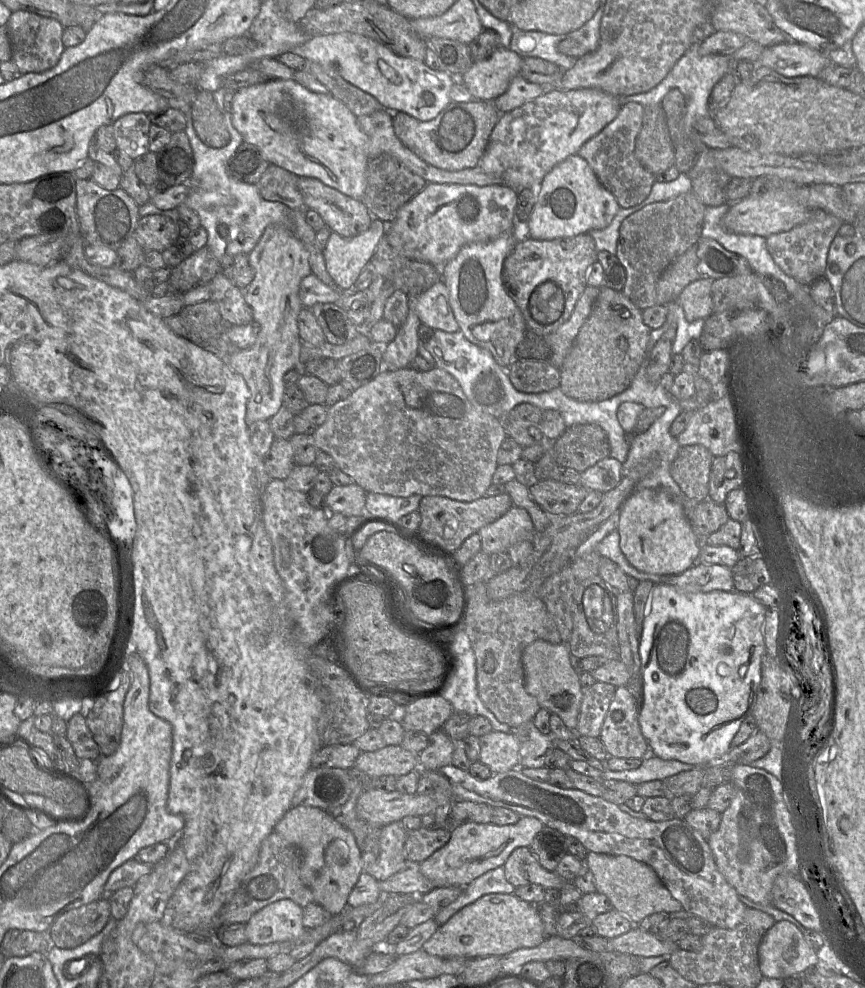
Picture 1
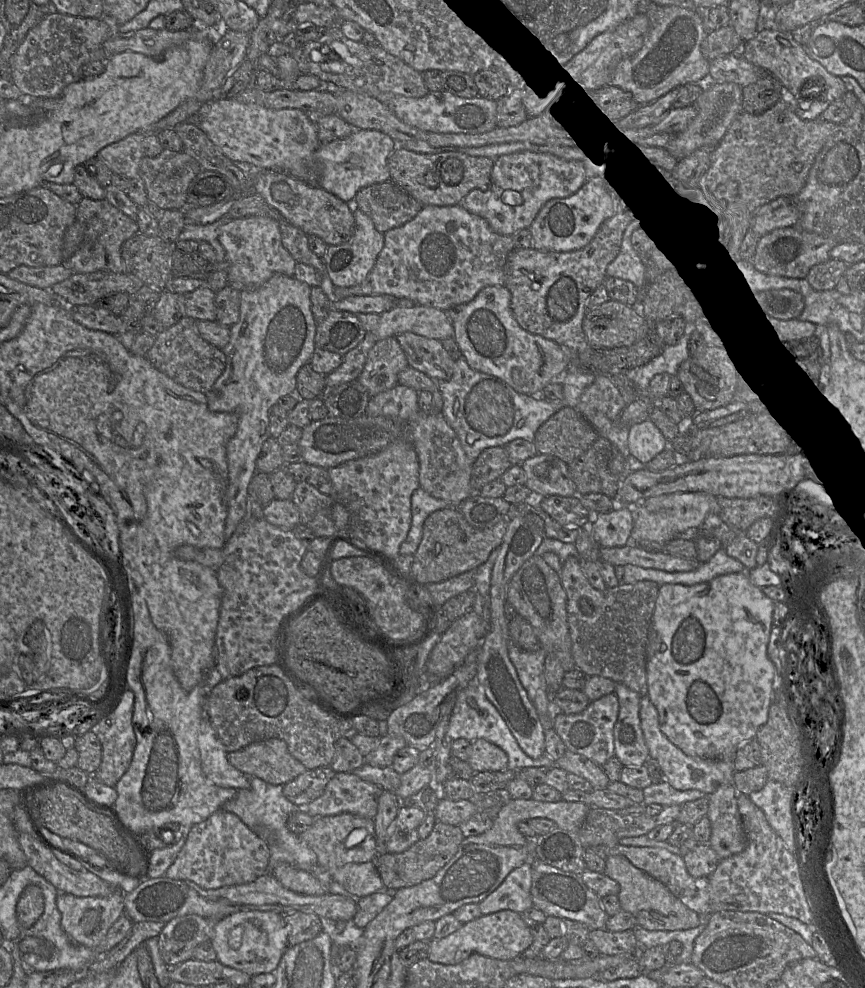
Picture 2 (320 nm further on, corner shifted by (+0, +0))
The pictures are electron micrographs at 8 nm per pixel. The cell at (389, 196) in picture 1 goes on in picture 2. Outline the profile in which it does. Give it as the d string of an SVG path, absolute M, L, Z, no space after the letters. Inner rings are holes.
M392 180L360 189L354 200L383 234L412 220L424 207Z

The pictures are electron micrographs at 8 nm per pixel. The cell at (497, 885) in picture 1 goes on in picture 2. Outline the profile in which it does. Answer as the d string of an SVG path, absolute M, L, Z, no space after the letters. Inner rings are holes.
M526 861L512 870L503 882L478 903L482 915L501 910L523 914L533 906L531 899L532 861Z

